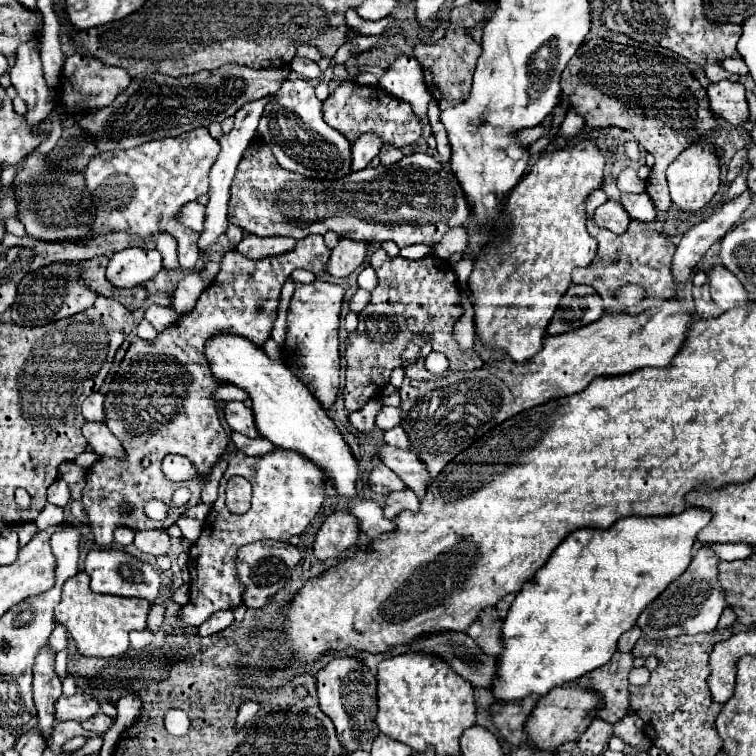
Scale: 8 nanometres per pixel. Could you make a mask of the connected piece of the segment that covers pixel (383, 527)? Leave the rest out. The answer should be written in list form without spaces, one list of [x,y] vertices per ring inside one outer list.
[[[218,332],[206,344],[206,358],[210,364],[212,378],[218,384],[232,384],[248,392],[252,400],[252,412],[256,430],[262,438],[270,440],[274,446],[296,450],[318,464],[328,478],[334,478],[334,488],[338,494],[350,498],[350,512],[358,518],[360,530],[370,538],[380,538],[384,532],[394,530],[394,522],[382,516],[382,508],[374,500],[360,498],[354,490],[358,476],[358,462],[350,454],[342,434],[336,430],[334,422],[320,406],[320,402],[310,394],[310,390],[302,384],[298,376],[280,360],[270,360],[266,352],[252,344],[250,340],[242,340],[240,336]]]

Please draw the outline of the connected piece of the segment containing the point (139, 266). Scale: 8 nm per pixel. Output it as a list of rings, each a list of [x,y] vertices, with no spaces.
[[[126,248],[110,258],[106,278],[116,288],[134,288],[152,280],[160,270],[162,270],[160,252]]]

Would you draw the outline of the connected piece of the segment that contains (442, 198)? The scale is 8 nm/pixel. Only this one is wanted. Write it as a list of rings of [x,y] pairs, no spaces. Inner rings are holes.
[[[254,138],[254,144],[244,152],[228,202],[228,222],[256,236],[280,232],[280,236],[302,240],[308,234],[326,234],[332,230],[340,238],[366,244],[394,240],[400,248],[412,244],[434,248],[444,232],[454,226],[464,226],[468,216],[470,210],[464,192],[450,166],[426,152],[404,156],[390,166],[366,166],[330,182],[304,178],[280,168],[262,138]]]

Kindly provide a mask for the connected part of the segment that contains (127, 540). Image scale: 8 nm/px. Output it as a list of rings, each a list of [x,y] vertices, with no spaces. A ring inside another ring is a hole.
[[[120,526],[120,528],[116,528],[116,532],[114,532],[114,540],[116,540],[120,546],[128,546],[128,544],[132,544],[132,540],[134,540],[134,532],[132,532],[130,528]]]

